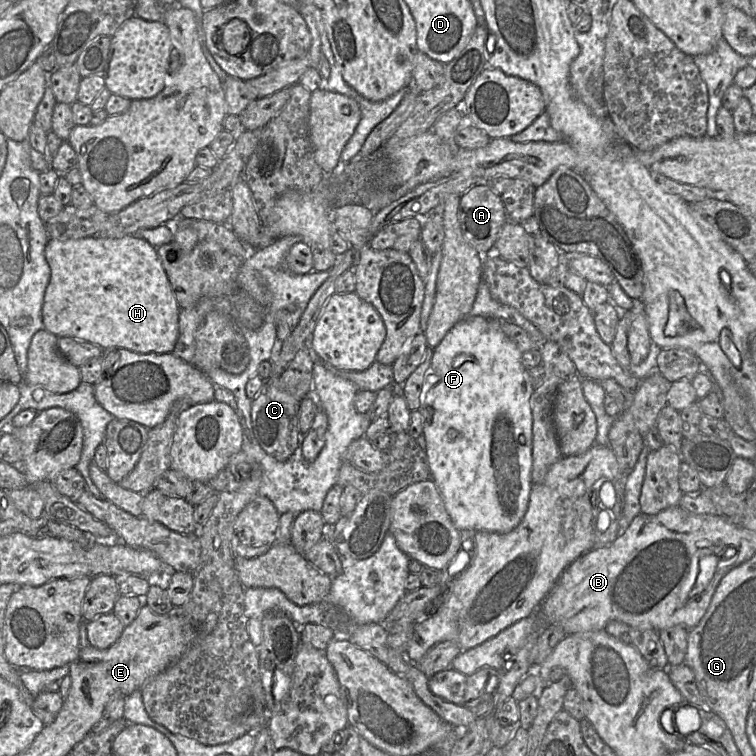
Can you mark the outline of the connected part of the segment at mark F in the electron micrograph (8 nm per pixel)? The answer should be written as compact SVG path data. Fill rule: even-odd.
M468 316L458 322L444 336L442 341L434 348L430 371L424 378L424 392L420 411L424 416L423 434L426 440L426 454L432 478L442 496L445 509L453 525L459 530L472 529L475 531L488 531L495 533L508 533L515 529L528 508L529 496L532 487L532 408L531 396L533 394L529 369L522 362L522 352L516 344L502 331L497 319L483 316Z

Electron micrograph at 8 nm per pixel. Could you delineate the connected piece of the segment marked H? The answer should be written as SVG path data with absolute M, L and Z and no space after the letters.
M138 235L49 239L45 247L45 258L51 276L42 306L43 329L57 337L85 340L103 350L124 348L139 354L172 353L179 336L181 308L156 249Z

